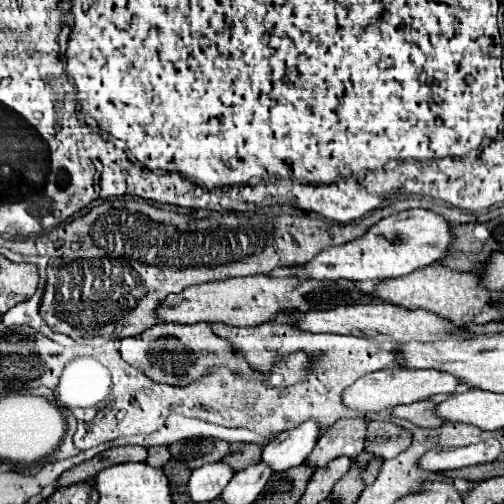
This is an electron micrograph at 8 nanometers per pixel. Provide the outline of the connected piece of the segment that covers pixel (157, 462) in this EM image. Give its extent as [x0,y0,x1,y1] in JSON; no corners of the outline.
[147,447,171,467]

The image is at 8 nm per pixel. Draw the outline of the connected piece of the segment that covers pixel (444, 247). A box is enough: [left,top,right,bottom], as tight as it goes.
[303,209,453,281]

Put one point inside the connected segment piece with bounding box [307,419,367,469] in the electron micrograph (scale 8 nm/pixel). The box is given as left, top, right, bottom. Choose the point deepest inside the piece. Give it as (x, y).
(347, 437)

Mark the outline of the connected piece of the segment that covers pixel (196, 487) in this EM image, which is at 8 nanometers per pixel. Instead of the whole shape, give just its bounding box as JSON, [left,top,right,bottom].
[187,461,235,503]

